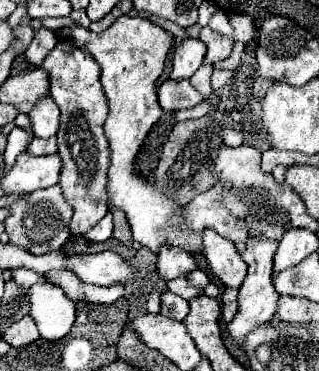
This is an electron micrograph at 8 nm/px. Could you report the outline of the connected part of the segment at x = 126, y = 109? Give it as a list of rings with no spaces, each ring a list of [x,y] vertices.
[[[119,17],[109,29],[103,33],[91,33],[83,27],[61,29],[61,39],[71,39],[77,47],[87,49],[93,59],[101,67],[101,85],[109,103],[109,115],[105,121],[105,137],[109,141],[111,157],[109,157],[109,181],[107,181],[107,199],[113,209],[125,213],[127,223],[131,227],[133,239],[151,249],[151,253],[159,255],[163,245],[175,245],[191,255],[203,253],[203,229],[191,231],[181,229],[183,225],[183,209],[175,199],[167,197],[165,191],[157,187],[155,179],[145,179],[135,171],[137,155],[151,131],[151,127],[163,115],[163,109],[157,103],[157,87],[155,81],[163,73],[167,53],[173,45],[173,35],[151,23],[143,17]]]

